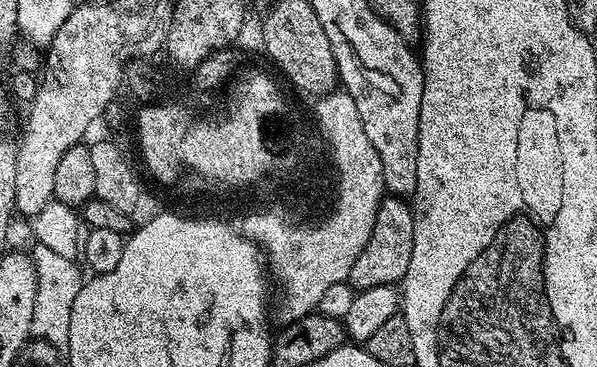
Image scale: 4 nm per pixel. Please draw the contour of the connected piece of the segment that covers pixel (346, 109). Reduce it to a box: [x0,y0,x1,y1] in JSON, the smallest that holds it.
[238,89,386,325]

